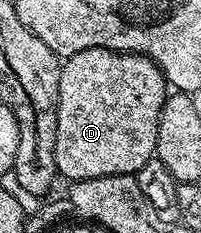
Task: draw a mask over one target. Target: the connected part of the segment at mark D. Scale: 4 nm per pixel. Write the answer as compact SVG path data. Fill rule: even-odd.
M89 48L65 57L58 91L58 129L54 151L58 176L66 182L73 182L137 174L144 162L155 159L158 123L167 95L166 75L147 56L138 56L134 52L113 52L107 48Z

